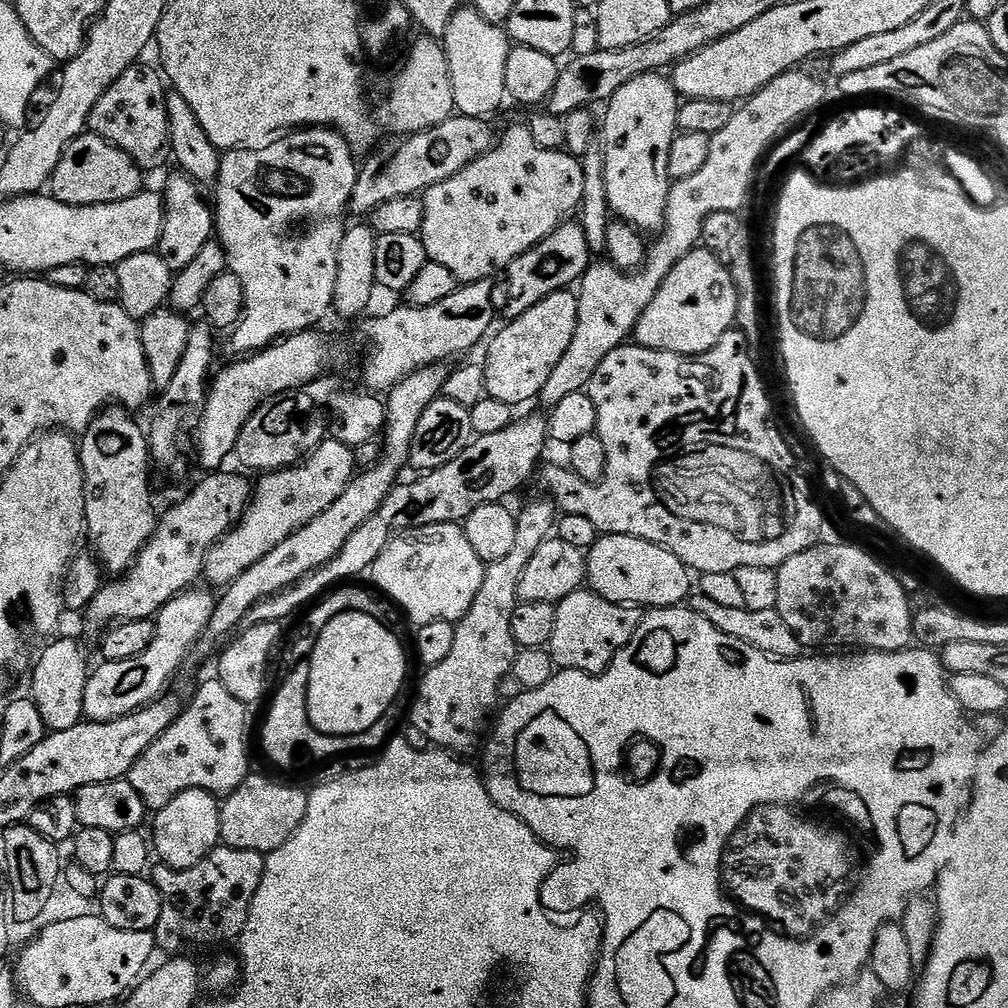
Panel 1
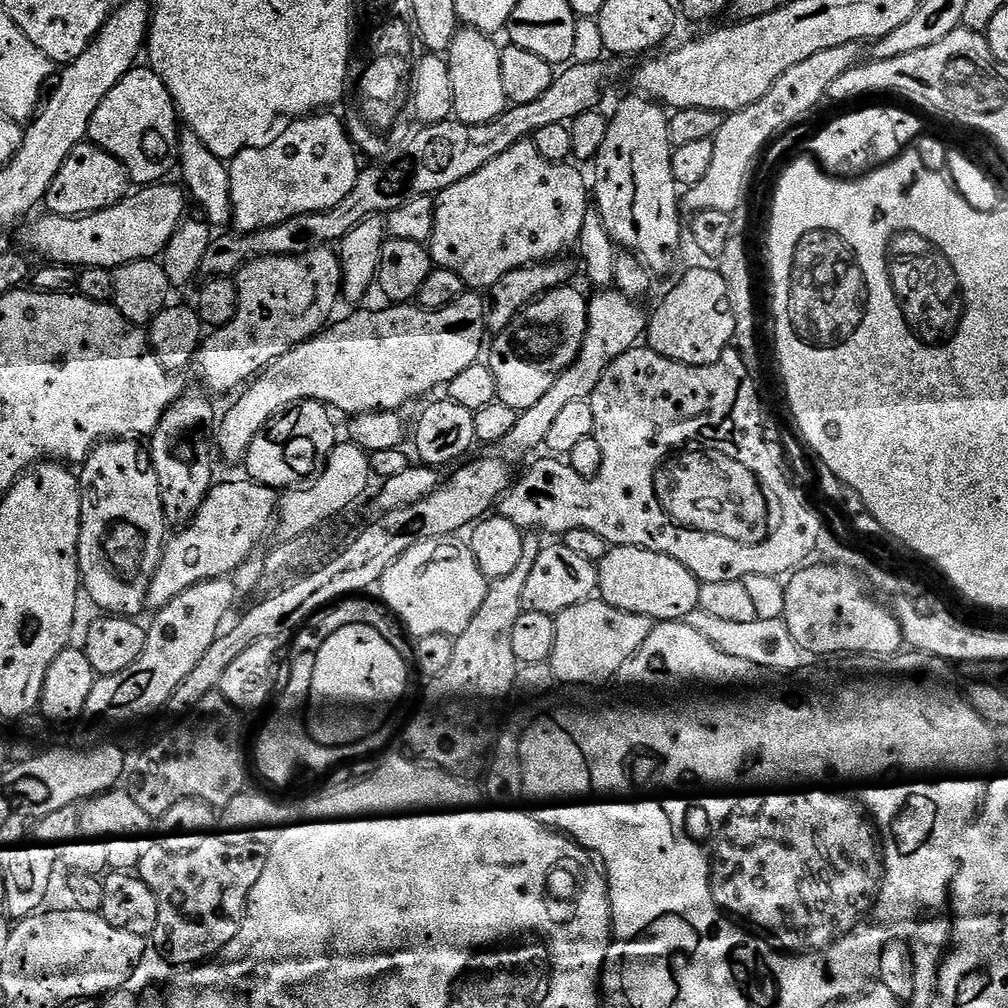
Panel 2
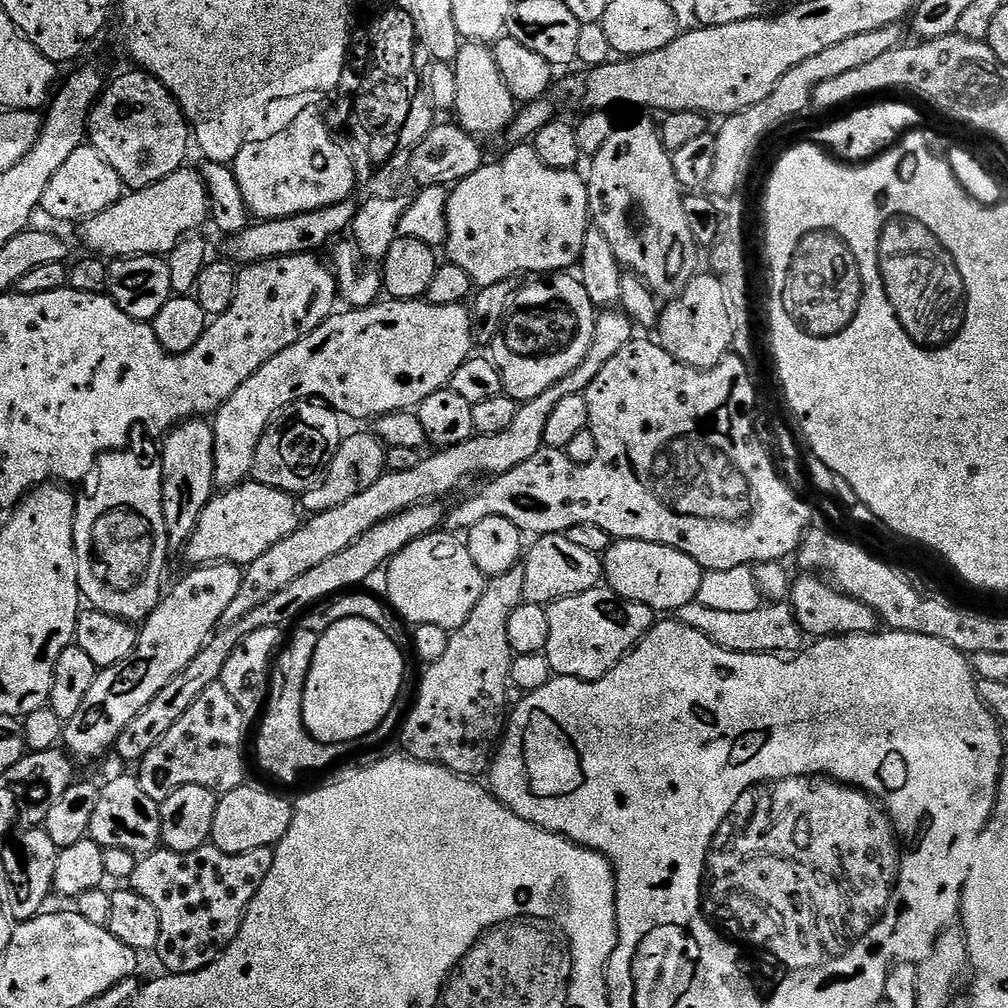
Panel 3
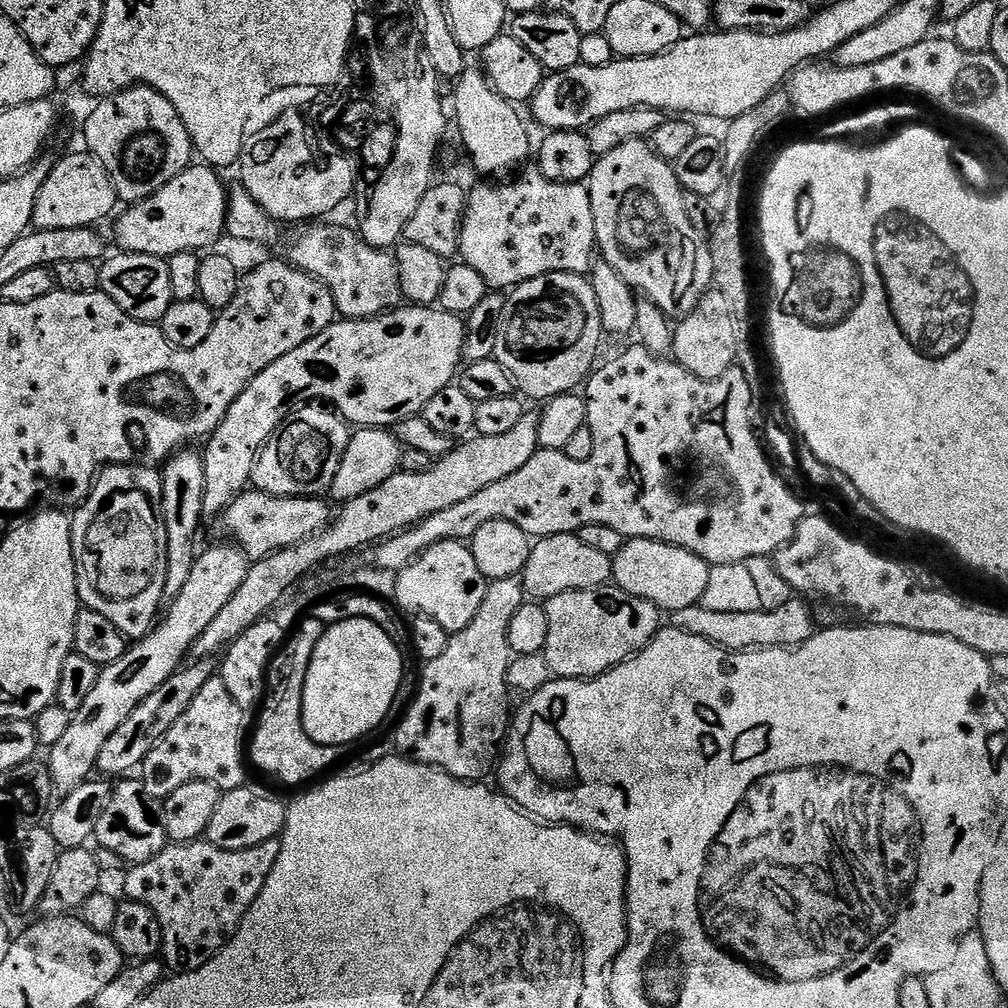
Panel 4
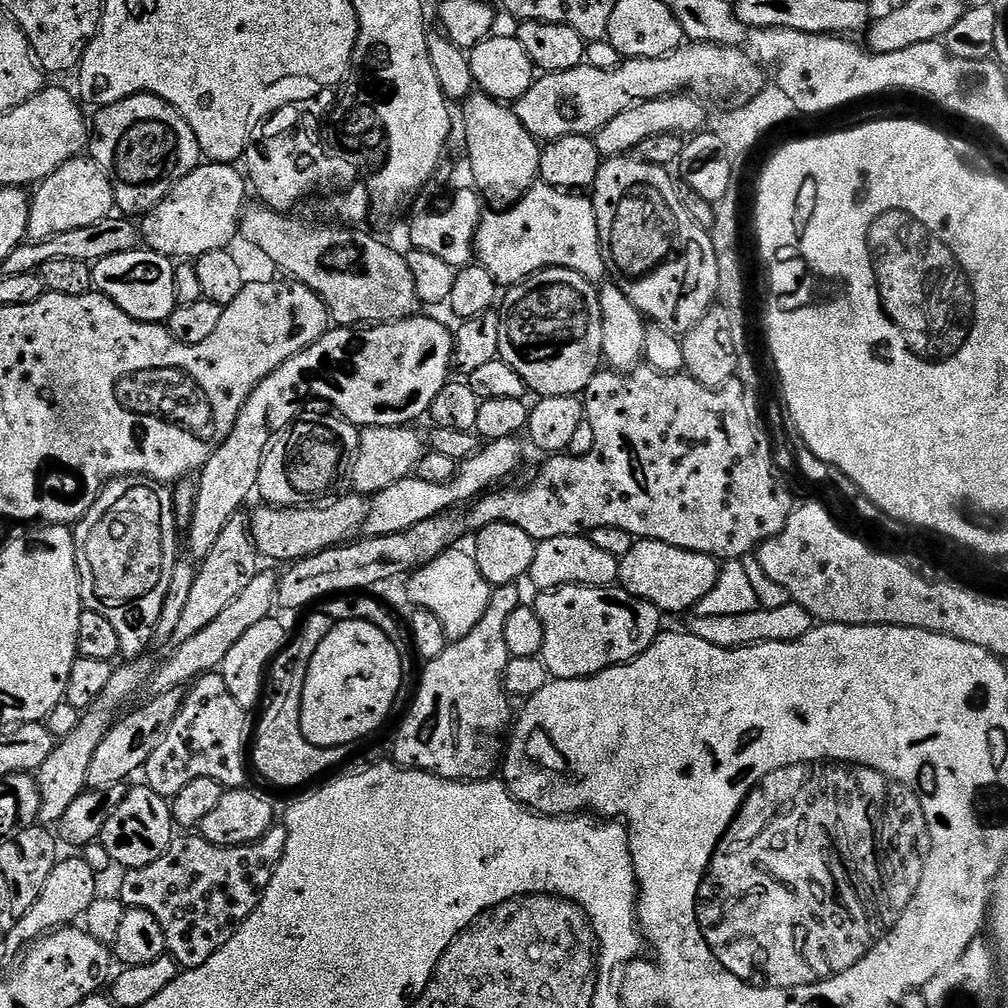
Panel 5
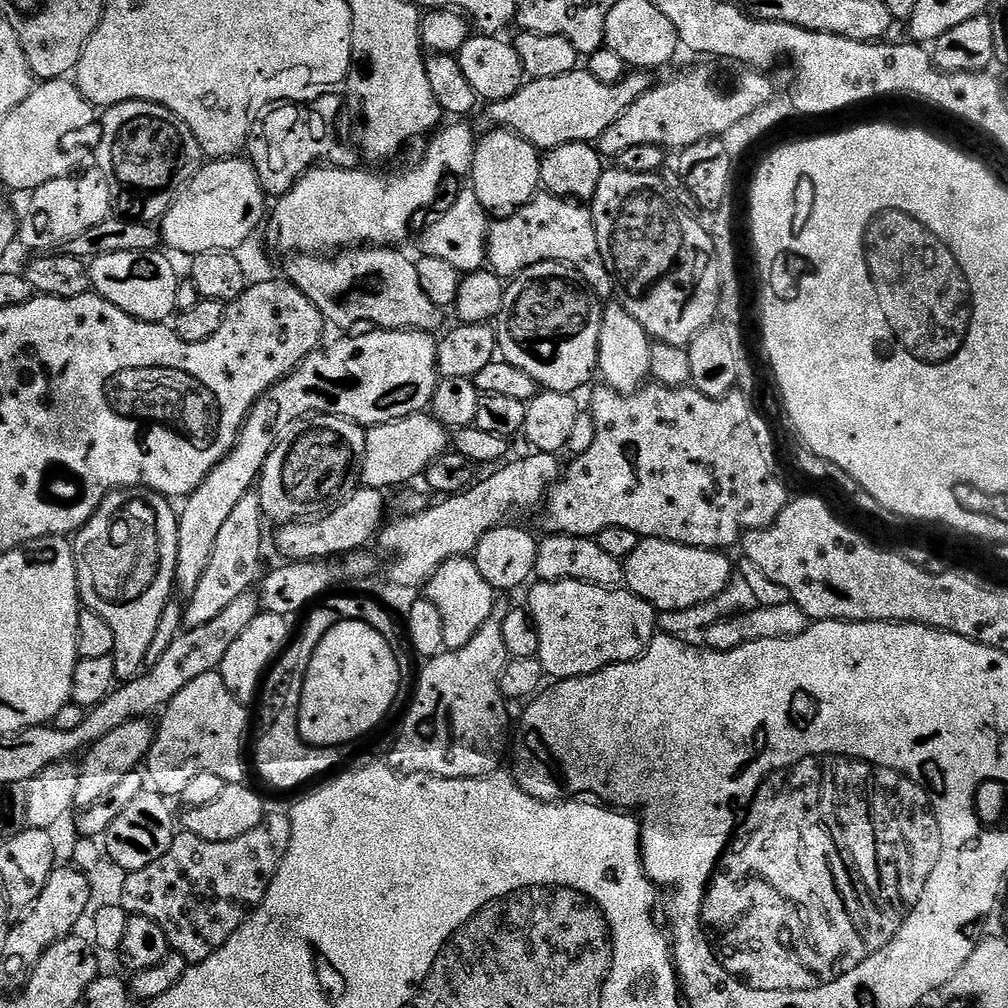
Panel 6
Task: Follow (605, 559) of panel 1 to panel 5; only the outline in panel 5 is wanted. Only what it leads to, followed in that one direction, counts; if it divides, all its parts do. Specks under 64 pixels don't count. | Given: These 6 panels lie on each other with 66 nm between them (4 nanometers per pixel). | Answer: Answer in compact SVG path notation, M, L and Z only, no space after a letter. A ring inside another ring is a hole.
M637 539L630 554L620 559L619 587L631 596L642 598L659 608L661 613L695 609L700 599L713 590L721 565L706 554L682 550L657 540Z

